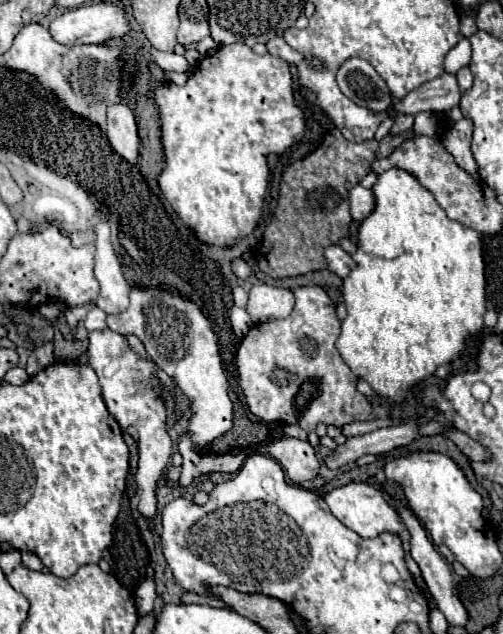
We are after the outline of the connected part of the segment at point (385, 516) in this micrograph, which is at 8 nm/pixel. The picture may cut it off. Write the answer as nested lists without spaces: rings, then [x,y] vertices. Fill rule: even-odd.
[[[350,482],[350,484],[346,484],[346,486],[334,488],[330,494],[326,494],[324,500],[326,500],[330,512],[332,512],[342,524],[348,526],[350,530],[354,530],[356,534],[360,534],[362,538],[376,538],[376,536],[380,536],[382,532],[392,532],[392,534],[400,536],[402,546],[404,546],[404,554],[406,554],[408,570],[412,572],[414,578],[420,578],[420,568],[418,568],[418,564],[416,564],[416,562],[412,560],[412,556],[410,556],[410,534],[408,534],[406,526],[402,524],[398,512],[388,506],[388,502],[384,500],[384,494],[382,494],[378,488],[374,488],[374,486],[366,484],[366,482]]]

